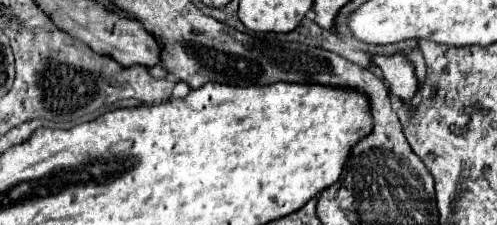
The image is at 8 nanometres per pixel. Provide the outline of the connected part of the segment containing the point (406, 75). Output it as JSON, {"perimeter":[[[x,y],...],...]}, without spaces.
{"perimeter":[[[386,55],[374,57],[372,61],[376,61],[376,67],[382,71],[384,81],[390,85],[390,95],[398,97],[408,109],[412,109],[414,97],[418,93],[418,79],[412,63],[406,59],[406,67],[394,67],[392,57],[388,59]]]}

